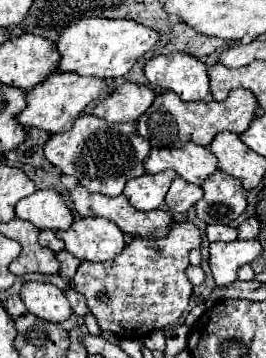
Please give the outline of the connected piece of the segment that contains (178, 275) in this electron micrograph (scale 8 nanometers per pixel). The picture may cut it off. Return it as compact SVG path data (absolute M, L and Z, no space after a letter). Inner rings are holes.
M174 223L168 237L156 241L140 241L138 237L110 263L82 261L72 285L86 297L90 313L98 319L102 331L140 339L176 323L186 311L192 295L192 285L186 277L186 267L190 265L188 253L196 247L200 247L198 227L192 223ZM100 295L106 299L102 301Z

